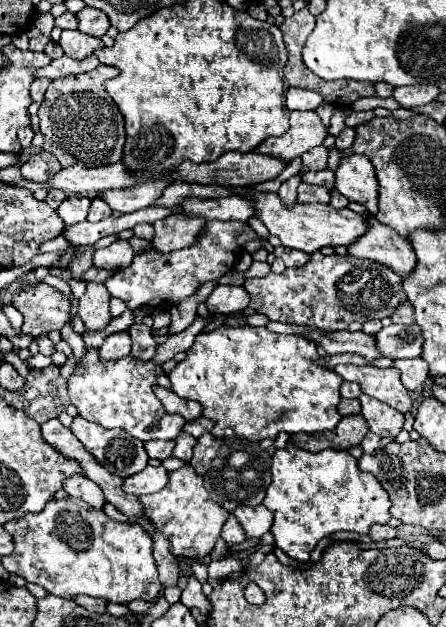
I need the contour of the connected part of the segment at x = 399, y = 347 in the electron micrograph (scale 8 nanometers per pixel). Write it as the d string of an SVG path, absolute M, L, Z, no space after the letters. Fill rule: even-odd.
M391 324L381 328L375 336L375 346L385 358L417 358L421 356L423 336L417 324Z

